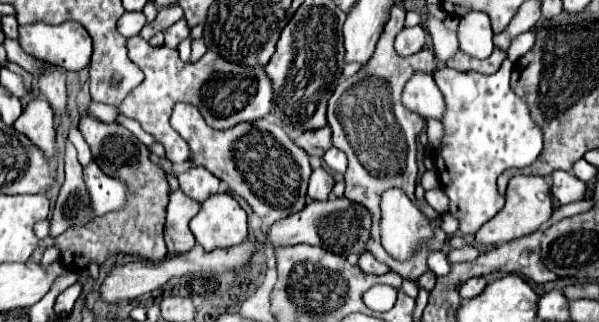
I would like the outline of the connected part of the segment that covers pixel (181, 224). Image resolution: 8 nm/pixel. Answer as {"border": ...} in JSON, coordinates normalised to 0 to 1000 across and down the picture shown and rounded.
{"border":[[[294,587],[284,599],[280,674],[277,674],[277,705],[274,705],[280,798],[311,786],[324,767],[327,742],[321,717],[314,711],[314,686],[331,661],[331,649],[334,649],[334,630],[311,612],[304,587]]]}

